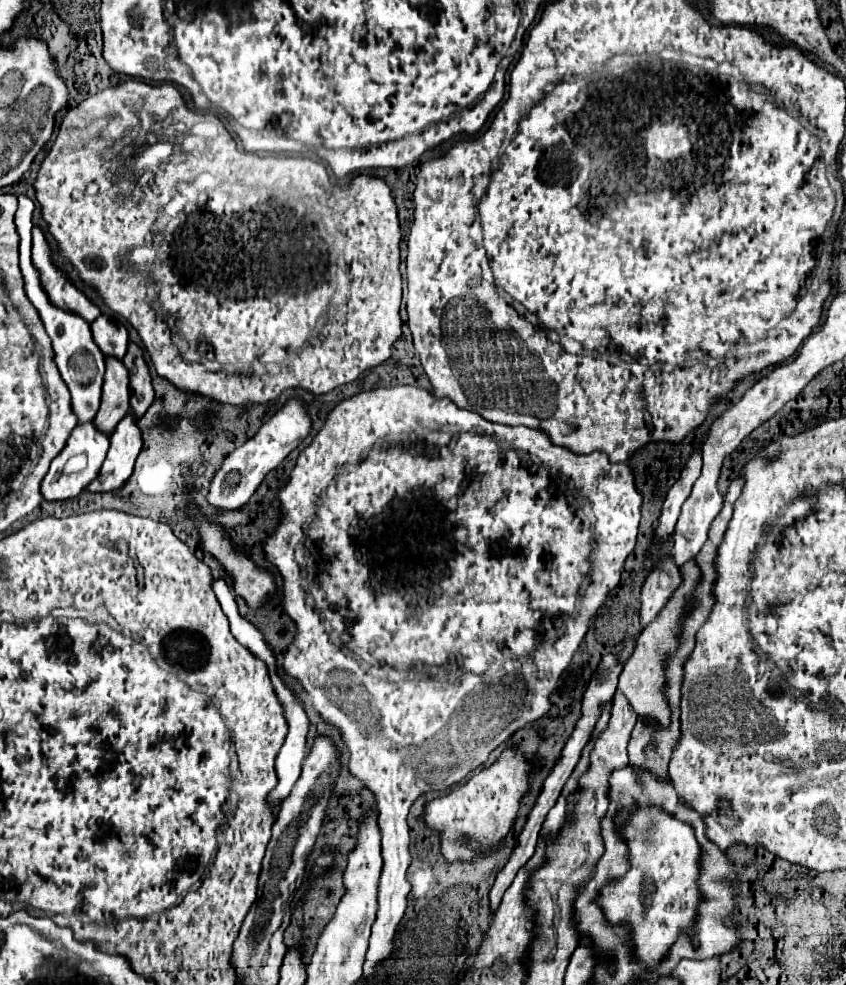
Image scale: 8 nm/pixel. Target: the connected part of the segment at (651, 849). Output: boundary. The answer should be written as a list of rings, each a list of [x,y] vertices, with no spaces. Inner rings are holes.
[[[638,808],[632,824],[626,824],[622,834],[628,842],[632,868],[624,878],[602,890],[598,904],[610,922],[628,920],[632,924],[636,958],[644,968],[652,968],[664,958],[680,930],[690,932],[694,928],[694,908],[700,900],[696,886],[700,846],[690,826],[654,808]]]

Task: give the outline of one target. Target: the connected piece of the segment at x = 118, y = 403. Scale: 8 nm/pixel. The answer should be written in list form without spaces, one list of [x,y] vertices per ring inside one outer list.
[[[106,358],[106,376],[102,388],[102,404],[96,414],[96,426],[108,434],[116,428],[122,414],[130,410],[130,376],[122,360]]]

